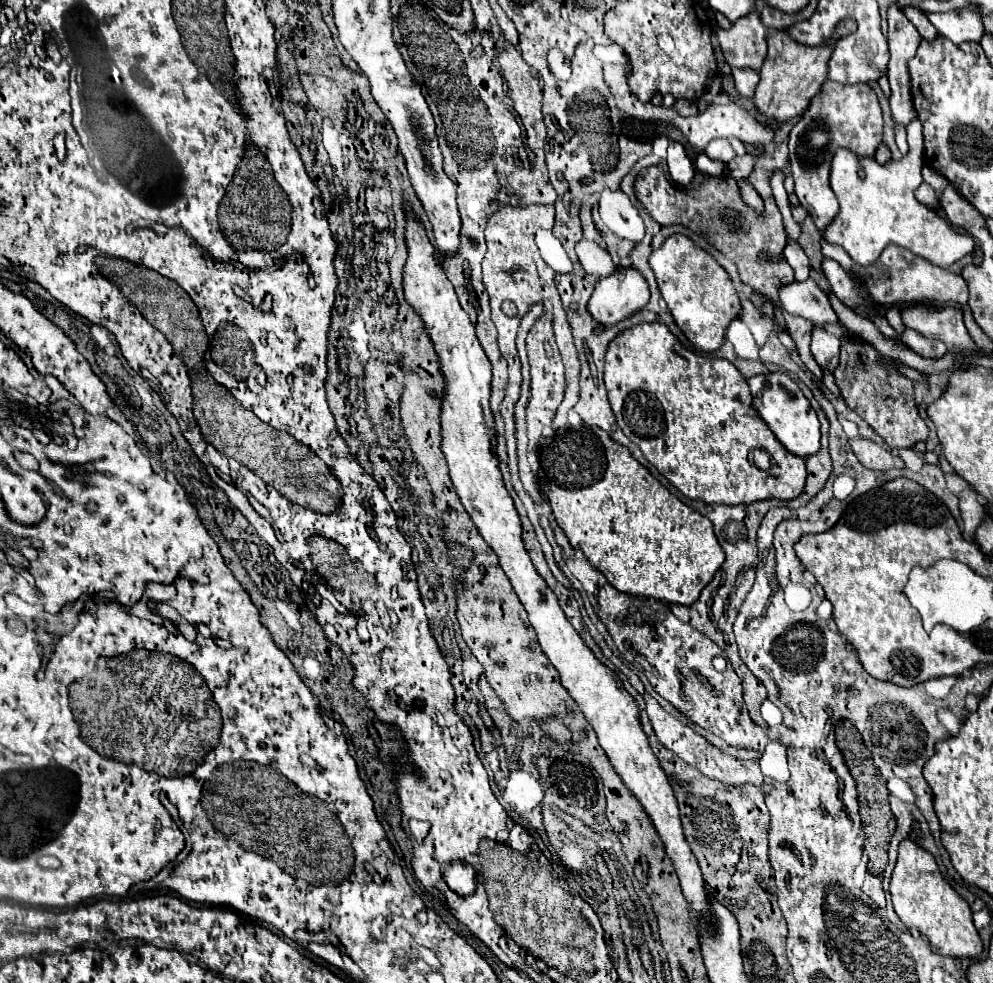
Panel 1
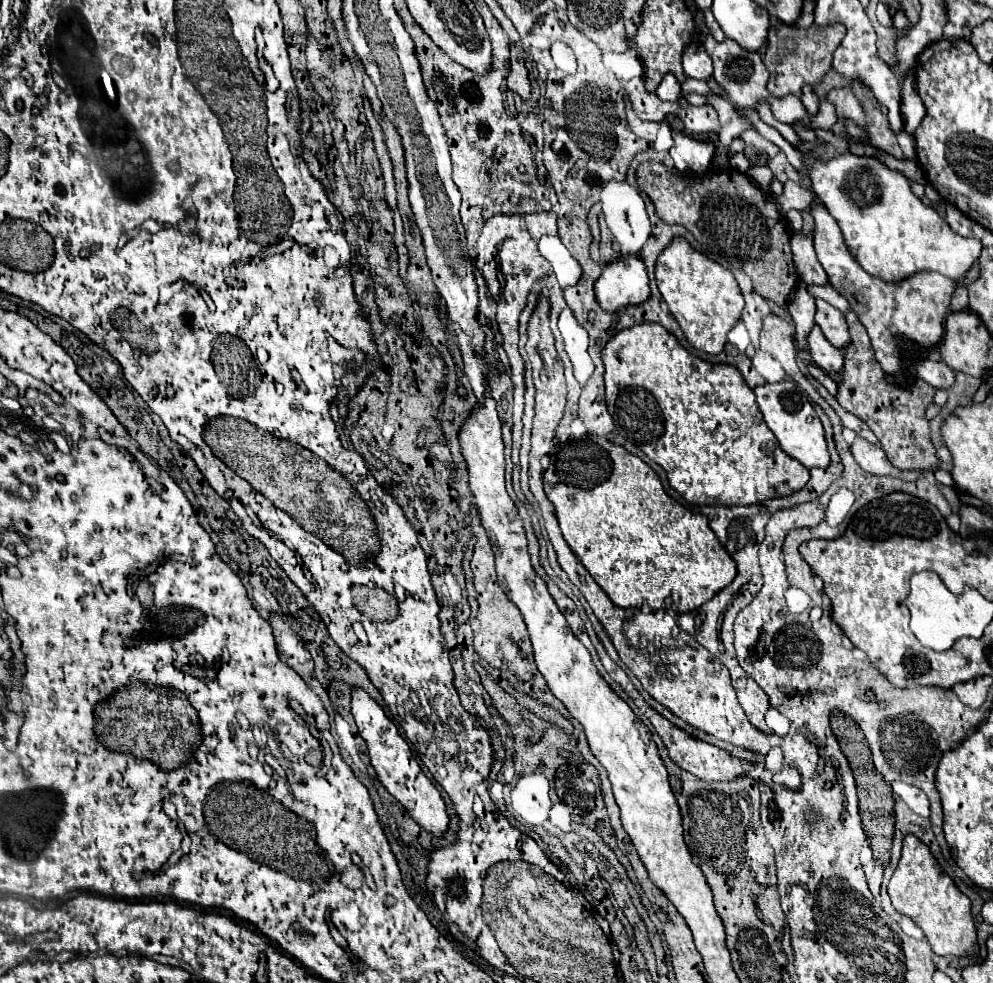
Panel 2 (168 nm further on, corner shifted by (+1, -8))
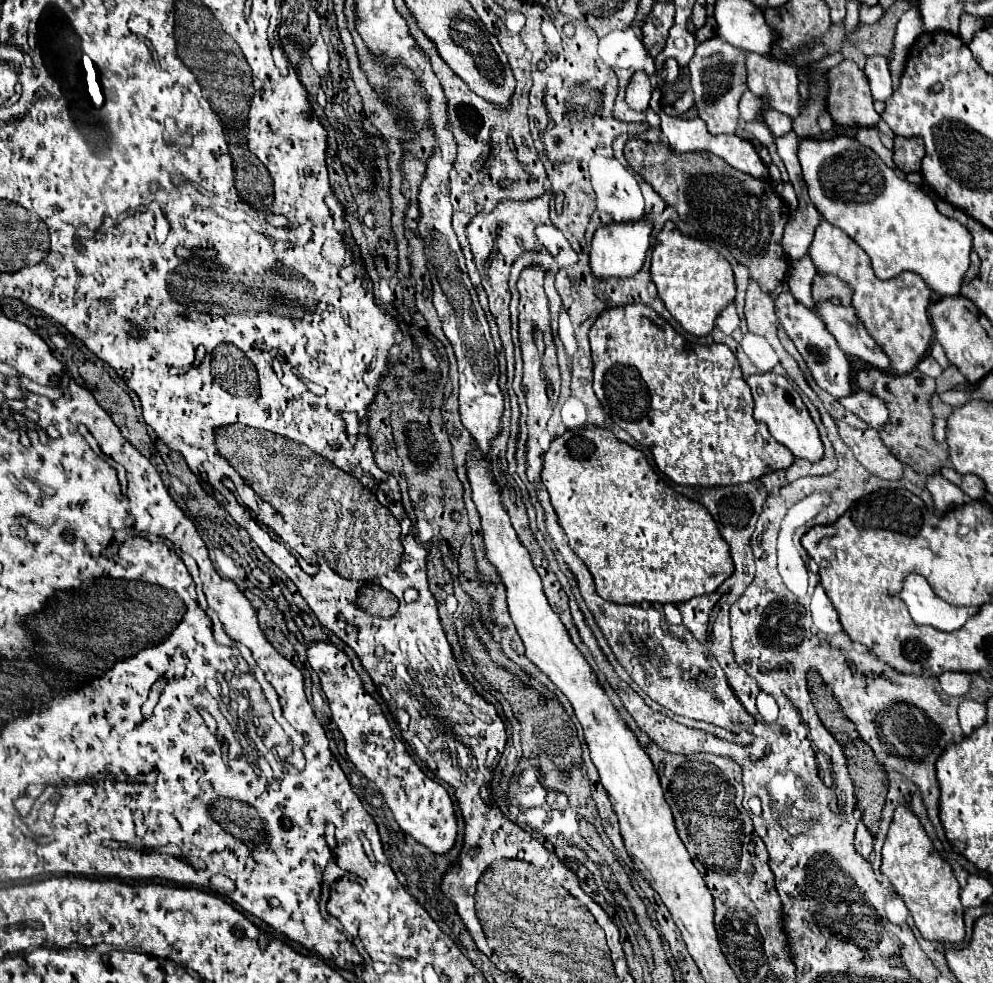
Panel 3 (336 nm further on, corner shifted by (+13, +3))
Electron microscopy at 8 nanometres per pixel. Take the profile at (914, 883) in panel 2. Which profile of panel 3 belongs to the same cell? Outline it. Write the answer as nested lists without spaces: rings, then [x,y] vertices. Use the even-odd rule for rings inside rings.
[[[899,806],[895,810],[887,840],[883,844],[881,874],[891,882],[895,892],[903,898],[909,908],[915,926],[925,940],[939,942],[963,942],[963,906],[959,902],[959,882],[955,880],[951,866],[935,852],[931,840],[927,838],[917,816],[907,808]]]

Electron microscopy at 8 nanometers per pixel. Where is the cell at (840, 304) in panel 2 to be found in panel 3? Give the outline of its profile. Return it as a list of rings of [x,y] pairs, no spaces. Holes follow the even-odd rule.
[[[809,256],[797,260],[797,262],[791,262],[791,268],[787,272],[787,284],[791,288],[791,294],[793,298],[807,306],[807,308],[813,308],[813,298],[811,298],[811,284],[813,284],[813,278],[815,278],[815,266],[811,262]]]

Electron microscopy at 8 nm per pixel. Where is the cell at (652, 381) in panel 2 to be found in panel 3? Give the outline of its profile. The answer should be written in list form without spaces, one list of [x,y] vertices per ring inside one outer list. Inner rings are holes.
[[[643,304],[601,312],[589,330],[589,342],[595,376],[593,390],[603,410],[641,446],[651,450],[657,468],[675,484],[705,488],[745,484],[793,464],[793,454],[769,434],[765,424],[753,418],[751,390],[743,380],[735,354],[725,344],[693,344],[675,334],[655,310]]]

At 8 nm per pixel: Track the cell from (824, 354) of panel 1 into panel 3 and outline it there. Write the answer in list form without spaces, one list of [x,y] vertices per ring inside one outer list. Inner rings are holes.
[[[789,292],[787,294],[779,294],[779,298],[775,300],[775,312],[779,318],[779,324],[785,328],[787,336],[793,340],[793,344],[797,346],[797,350],[801,352],[803,360],[807,362],[815,382],[827,390],[831,396],[835,398],[843,398],[851,394],[851,378],[849,378],[849,358],[847,354],[837,346],[837,342],[833,340],[833,336],[827,332],[825,324],[819,320],[819,316],[801,306]]]

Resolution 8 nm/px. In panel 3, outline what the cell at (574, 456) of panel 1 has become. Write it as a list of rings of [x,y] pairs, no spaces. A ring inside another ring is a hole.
[[[583,426],[577,434],[563,434],[559,438],[553,438],[549,450],[543,454],[543,470],[541,470],[541,480],[551,496],[551,504],[555,508],[557,514],[557,522],[559,526],[565,530],[567,538],[569,538],[569,546],[571,550],[585,562],[585,566],[589,568],[589,572],[593,574],[595,580],[595,588],[597,594],[609,602],[617,602],[617,604],[641,604],[641,602],[659,602],[659,604],[679,604],[679,602],[687,602],[693,596],[701,596],[701,594],[709,594],[715,592],[715,588],[733,574],[733,560],[729,556],[729,546],[727,542],[721,538],[711,514],[707,512],[707,508],[699,506],[697,502],[675,494],[647,464],[647,458],[641,450],[627,446],[625,442],[619,442],[613,434],[609,434],[607,430],[597,430],[597,428],[589,428]]]

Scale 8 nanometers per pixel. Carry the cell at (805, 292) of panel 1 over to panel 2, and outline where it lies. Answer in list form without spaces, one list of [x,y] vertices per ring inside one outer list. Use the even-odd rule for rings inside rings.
[[[816,299],[815,323],[821,327],[823,335],[831,345],[845,349],[851,343],[849,327],[843,313],[821,299]]]

